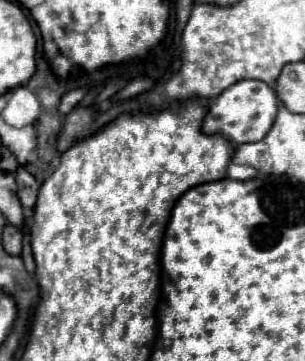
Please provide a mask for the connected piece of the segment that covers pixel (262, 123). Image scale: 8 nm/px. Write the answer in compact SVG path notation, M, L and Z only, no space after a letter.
M242 80L226 88L220 96L216 96L202 122L202 132L212 136L212 134L222 134L226 140L232 144L244 144L244 142L258 142L262 140L274 118L276 118L276 108L278 108L278 98L274 90L260 80Z

